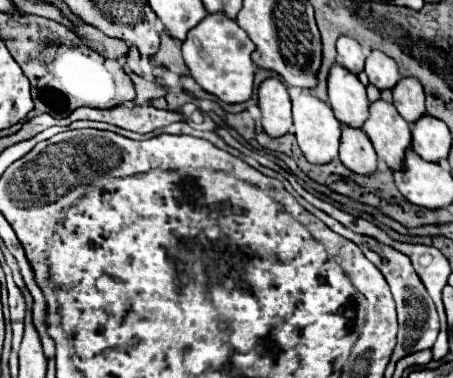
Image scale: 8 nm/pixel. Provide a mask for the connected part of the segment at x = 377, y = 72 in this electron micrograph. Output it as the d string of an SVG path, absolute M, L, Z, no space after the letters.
M371 51L371 55L367 57L365 73L369 77L369 83L373 83L379 91L393 89L395 83L401 79L395 61L391 61L391 57L379 51Z

